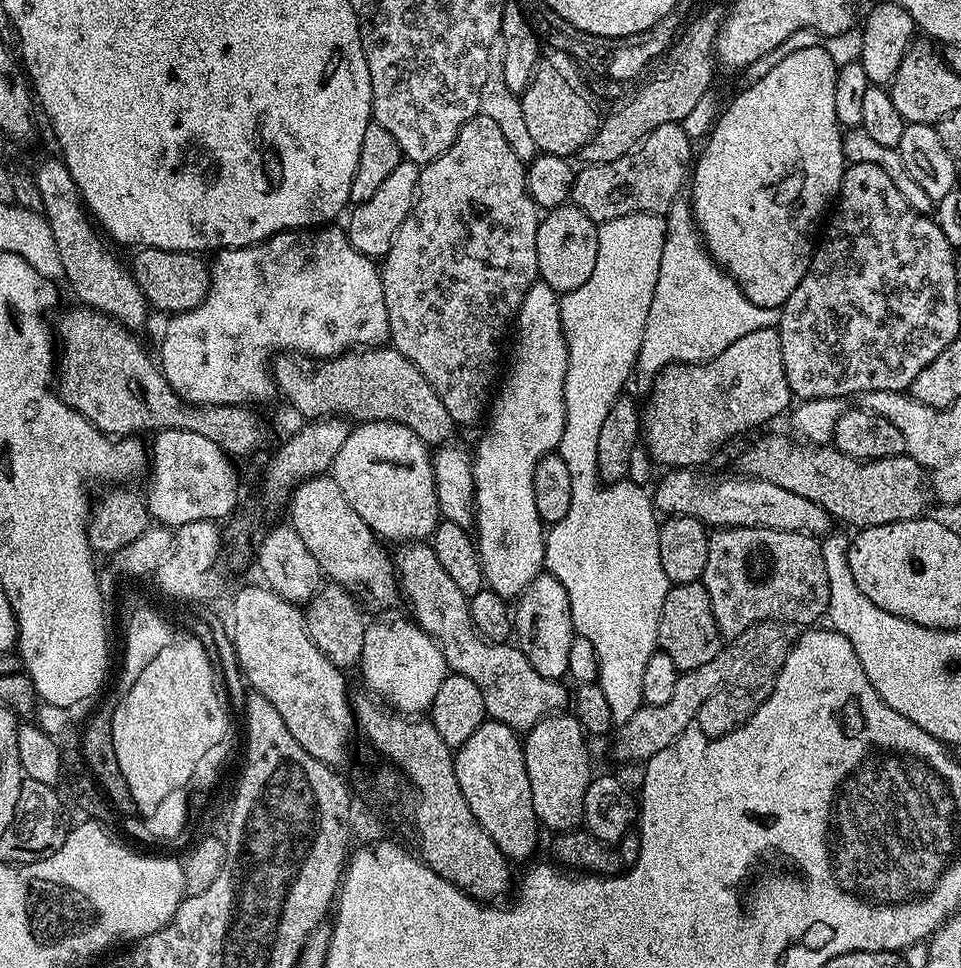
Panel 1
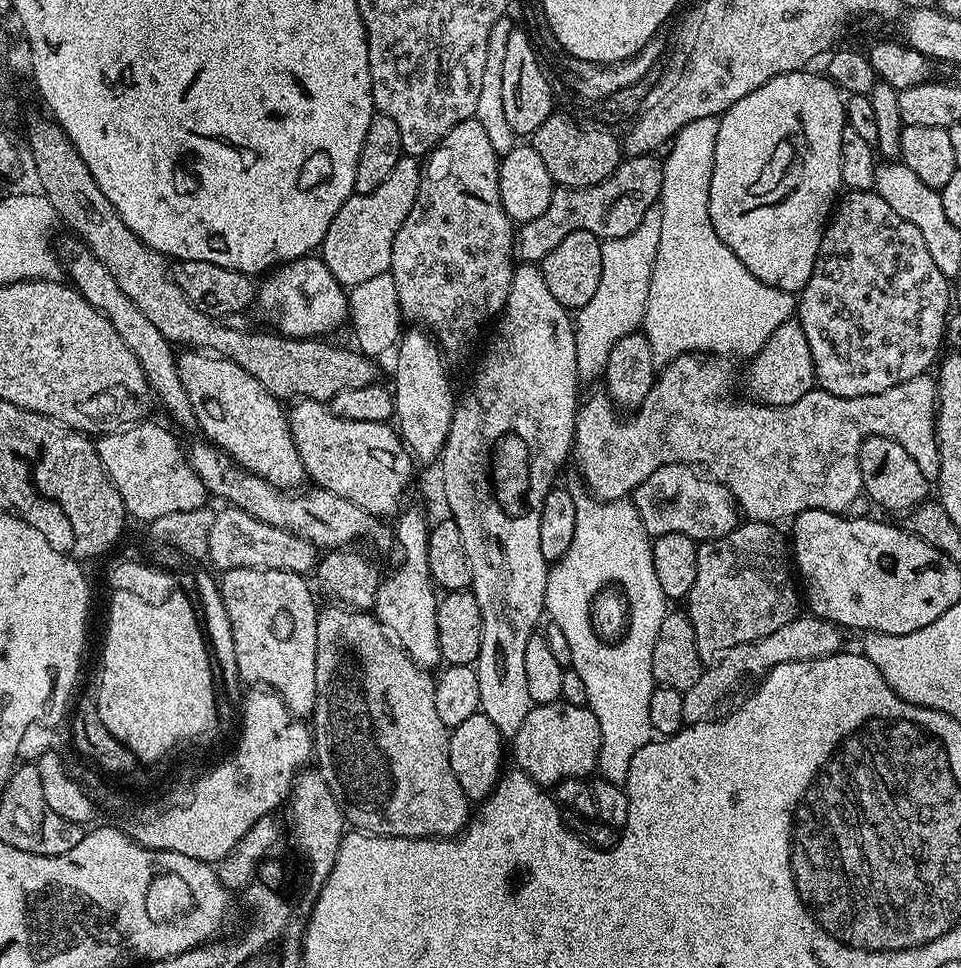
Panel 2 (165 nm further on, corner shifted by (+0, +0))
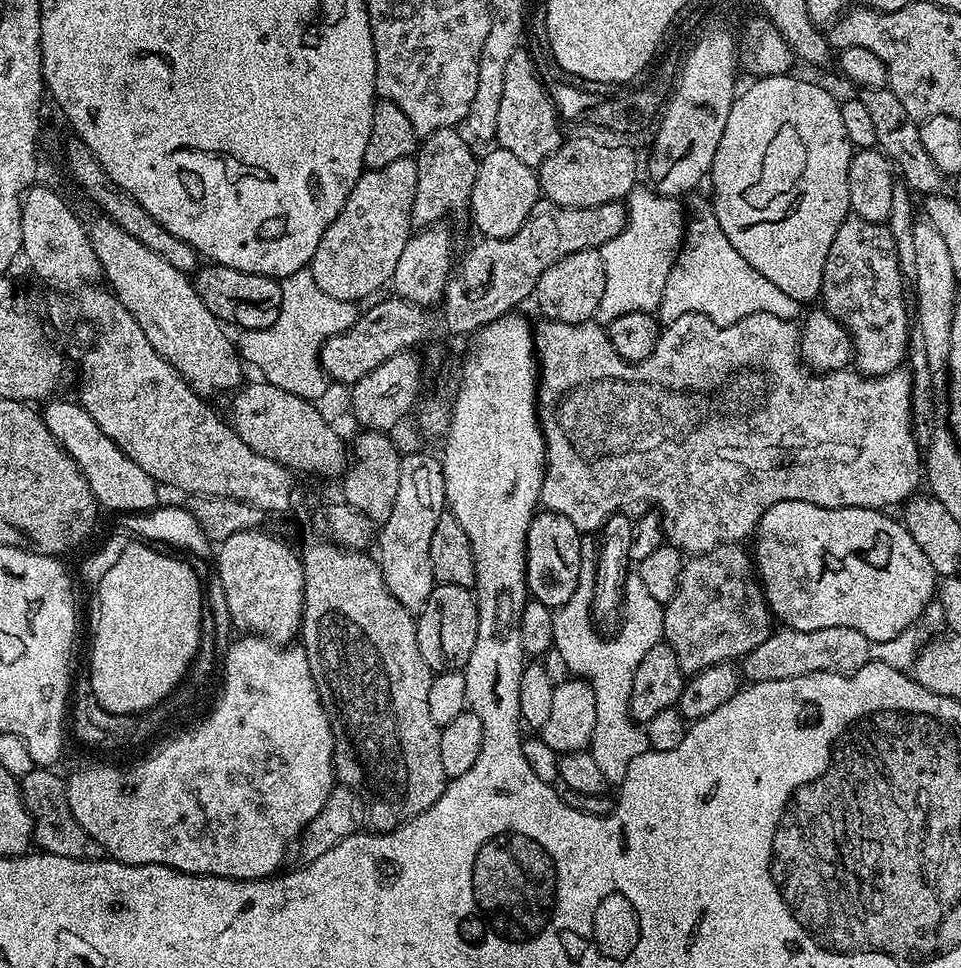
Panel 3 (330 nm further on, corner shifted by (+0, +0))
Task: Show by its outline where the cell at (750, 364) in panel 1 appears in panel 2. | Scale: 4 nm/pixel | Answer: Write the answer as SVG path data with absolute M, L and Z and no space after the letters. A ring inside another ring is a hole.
M799 319L782 322L756 355L747 361L748 373L744 376L744 388L757 404L772 406L790 406L798 402L807 392L813 391L816 384L814 358L810 358L810 345L806 343L806 334L802 331Z

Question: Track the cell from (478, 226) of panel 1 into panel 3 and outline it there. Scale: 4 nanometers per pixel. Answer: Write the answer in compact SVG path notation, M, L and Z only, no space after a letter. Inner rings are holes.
M456 128L434 130L434 134L419 141L414 156L418 170L418 190L414 190L413 225L439 224L445 219L443 216L452 216L463 208L465 211L471 205L478 156L477 153L472 153L467 142L469 143L465 133Z

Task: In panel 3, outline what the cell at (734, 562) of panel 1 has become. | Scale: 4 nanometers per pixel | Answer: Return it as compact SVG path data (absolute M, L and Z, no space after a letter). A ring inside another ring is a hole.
M739 543L719 544L714 550L706 550L685 559L684 569L674 598L664 605L663 643L674 650L678 666L686 674L695 674L715 664L739 661L748 655L774 631L774 617L768 609L764 590L756 575L753 557Z

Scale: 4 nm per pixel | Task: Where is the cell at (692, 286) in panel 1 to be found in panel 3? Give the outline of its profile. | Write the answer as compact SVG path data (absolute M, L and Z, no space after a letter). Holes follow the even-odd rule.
M700 194L689 195L686 200L686 212L691 219L685 223L684 240L680 243L676 264L670 270L670 278L666 278L666 288L662 290L659 323L667 326L682 318L682 314L702 314L716 324L733 324L759 312L795 321L795 316L801 315L801 301L790 298L790 294L774 286L774 282L766 282L765 276L758 274L758 270L754 270L754 266L750 266L734 246L730 246L730 238L722 234L722 226L718 226L718 218L712 212L711 199L707 195L696 195Z

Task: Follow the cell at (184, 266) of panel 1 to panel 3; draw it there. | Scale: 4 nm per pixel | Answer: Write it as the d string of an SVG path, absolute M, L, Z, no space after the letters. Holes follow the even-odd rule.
M208 262L195 273L194 283L198 298L206 302L206 310L225 325L237 324L236 328L240 330L270 326L282 305L281 281L271 276L250 274Z

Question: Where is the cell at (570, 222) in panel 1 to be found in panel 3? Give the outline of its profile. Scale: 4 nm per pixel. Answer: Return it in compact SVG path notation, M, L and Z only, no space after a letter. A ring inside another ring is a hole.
M595 248L566 254L554 266L547 268L536 283L534 301L540 307L541 317L567 324L586 324L595 317L602 302L602 294L609 291L610 272L604 269L604 260Z

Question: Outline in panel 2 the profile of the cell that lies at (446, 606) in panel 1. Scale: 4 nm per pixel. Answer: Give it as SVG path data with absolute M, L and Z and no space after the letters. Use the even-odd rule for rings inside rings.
M208 442L203 443L194 445L192 452L190 448L192 469L198 474L198 478L202 478L205 489L211 495L213 492L214 495L221 496L231 507L240 508L270 526L285 528L287 532L306 538L317 550L347 548L355 545L355 540L369 540L376 548L393 547L393 529L389 525L387 528L384 525L387 523L381 517L362 510L358 502L350 502L350 498L342 498L342 494L334 494L315 486L308 486L297 492L275 488L254 473L233 464L219 448Z

